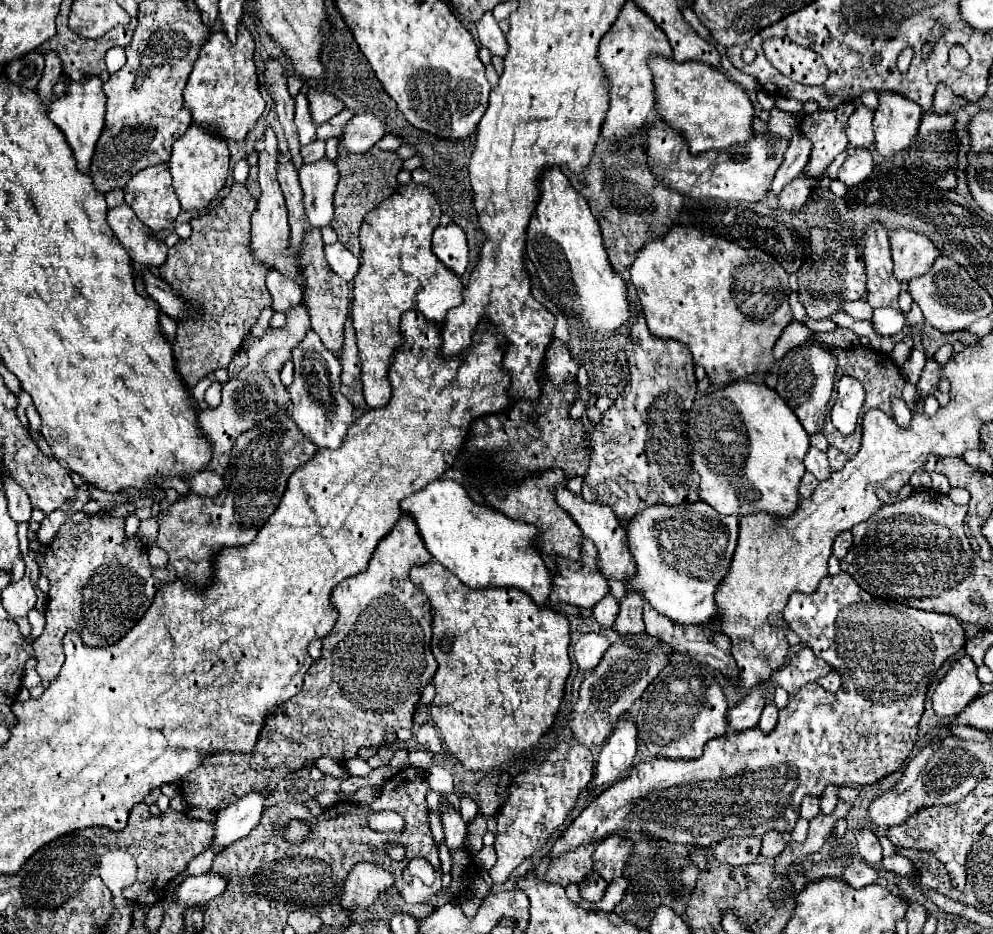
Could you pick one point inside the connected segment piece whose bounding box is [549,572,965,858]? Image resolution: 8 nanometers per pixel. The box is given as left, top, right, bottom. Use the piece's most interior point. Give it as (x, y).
(746, 783)

